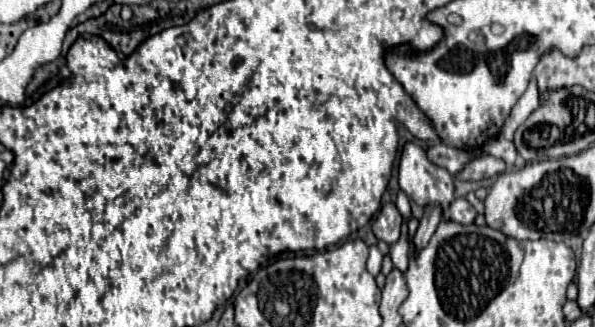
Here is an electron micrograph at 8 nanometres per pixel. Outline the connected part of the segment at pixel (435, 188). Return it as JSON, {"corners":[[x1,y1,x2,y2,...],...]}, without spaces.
{"corners":[[413,142,403,146,399,158,399,186,419,206,439,202,447,208,453,200,453,178,441,166,429,162,425,150]]}

